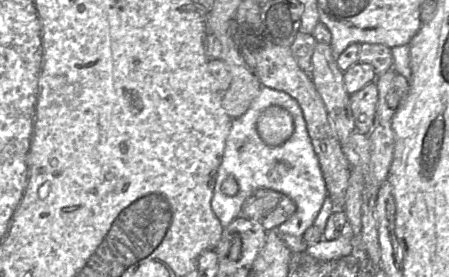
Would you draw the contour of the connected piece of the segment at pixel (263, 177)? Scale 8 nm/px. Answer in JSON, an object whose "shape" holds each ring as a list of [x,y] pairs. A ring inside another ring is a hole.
{"shape":[[[262,85],[259,95],[248,110],[242,116],[232,119],[222,161],[217,170],[211,208],[223,228],[242,215],[243,203],[260,188],[281,192],[295,202],[296,211],[293,216],[270,231],[297,237],[302,236],[313,225],[328,196],[319,159],[314,151],[298,102],[285,92]],[[273,105],[286,109],[294,121],[292,136],[280,146],[267,145],[257,133],[257,120],[260,114]],[[228,176],[233,176],[238,183],[239,191],[235,196],[228,196],[222,192],[222,184]]]}

